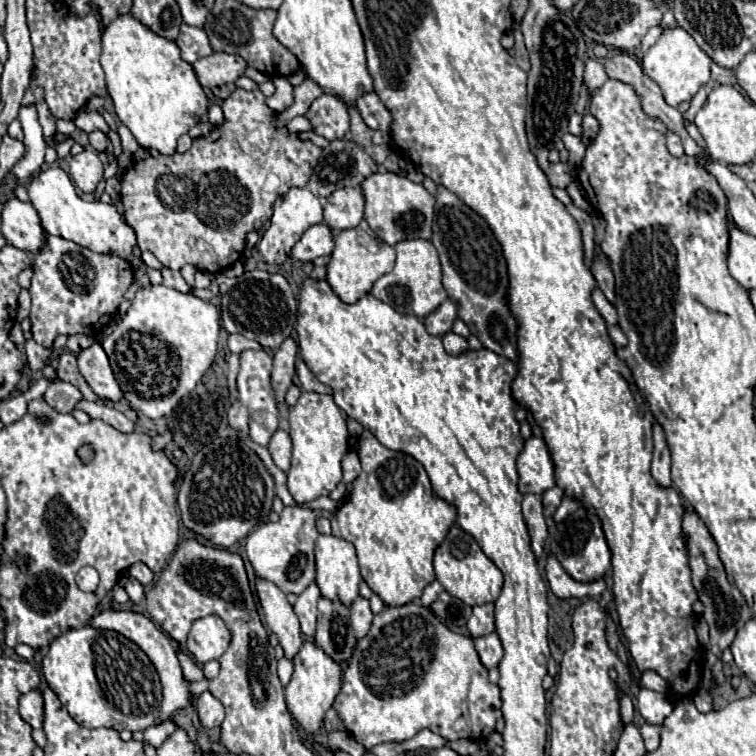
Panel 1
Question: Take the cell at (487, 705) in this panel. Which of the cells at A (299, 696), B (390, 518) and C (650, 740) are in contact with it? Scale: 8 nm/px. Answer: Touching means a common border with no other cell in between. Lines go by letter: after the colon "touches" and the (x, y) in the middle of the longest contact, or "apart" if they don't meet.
A: touches (337, 694)
B: touches (402, 604)
C: apart

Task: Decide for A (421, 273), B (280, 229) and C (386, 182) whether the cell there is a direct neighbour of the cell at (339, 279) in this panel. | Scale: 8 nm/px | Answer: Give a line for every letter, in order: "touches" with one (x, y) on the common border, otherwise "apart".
A: touches (381, 276)
B: apart
C: touches (376, 234)

